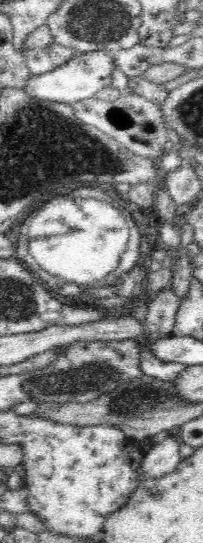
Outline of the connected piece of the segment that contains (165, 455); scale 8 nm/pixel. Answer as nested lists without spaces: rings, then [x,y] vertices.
[[[171,435],[159,443],[154,443],[139,467],[139,471],[142,473],[142,482],[169,475],[178,467],[180,461],[182,461],[180,444],[176,437]]]

